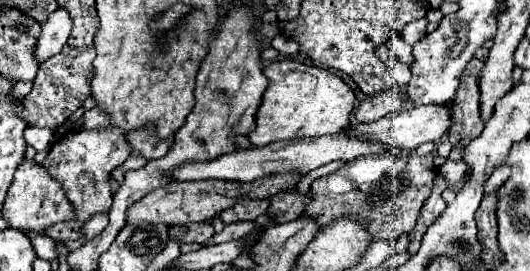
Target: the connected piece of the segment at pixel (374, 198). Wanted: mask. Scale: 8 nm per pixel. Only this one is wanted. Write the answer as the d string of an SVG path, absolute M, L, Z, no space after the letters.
M380 153L380 155L368 155L368 157L360 157L356 161L348 161L344 163L344 167L340 167L338 171L320 177L312 183L310 193L312 193L312 201L308 203L304 215L312 215L316 217L318 225L324 227L326 223L334 221L336 217L354 217L360 219L374 241L378 239L386 239L386 241L396 241L402 233L410 233L418 221L418 215L422 211L424 201L430 197L432 187L434 187L434 179L436 179L436 165L434 165L434 155L428 153L424 157L420 155L392 155L392 153Z

